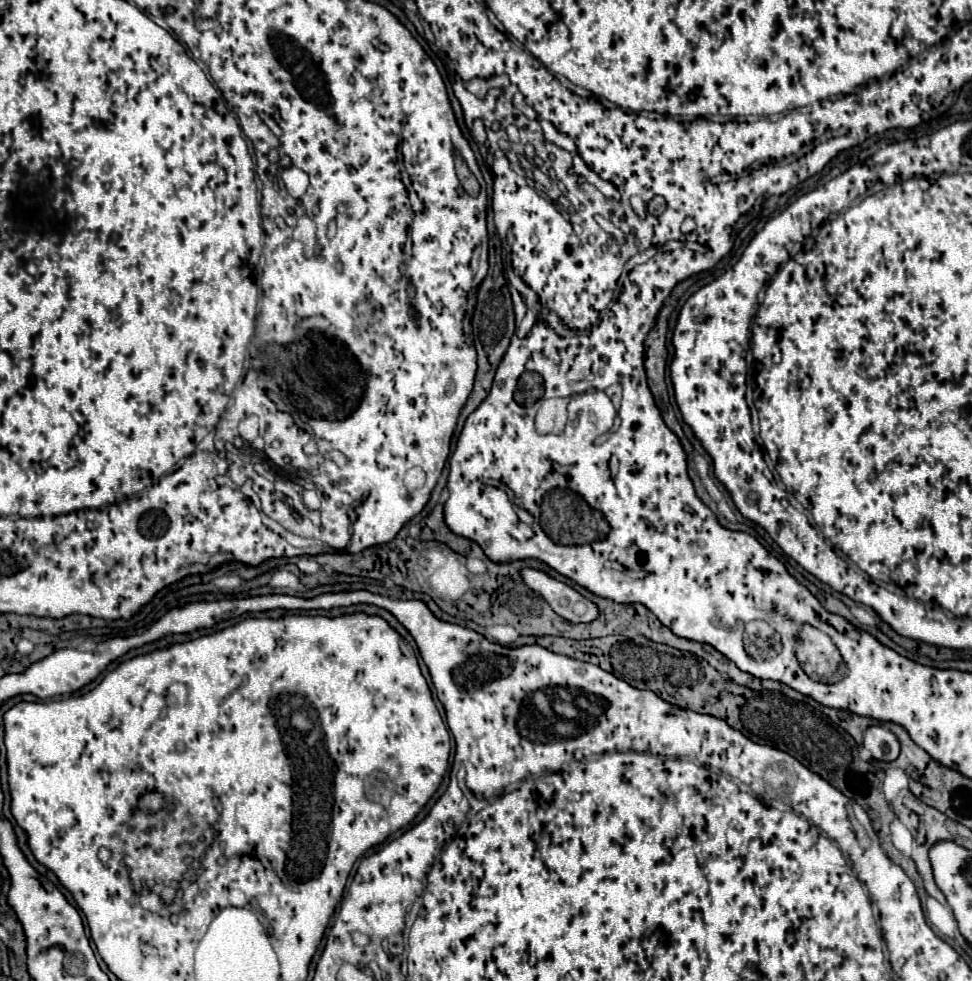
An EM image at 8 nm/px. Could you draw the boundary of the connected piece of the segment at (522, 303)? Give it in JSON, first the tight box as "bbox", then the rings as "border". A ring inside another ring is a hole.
{"bbox":[510,288,527,322],"border":[[[511,288],[510,294],[512,298],[515,318],[517,319],[516,322],[520,322],[520,318],[524,318],[527,311],[526,300],[516,289]]]}

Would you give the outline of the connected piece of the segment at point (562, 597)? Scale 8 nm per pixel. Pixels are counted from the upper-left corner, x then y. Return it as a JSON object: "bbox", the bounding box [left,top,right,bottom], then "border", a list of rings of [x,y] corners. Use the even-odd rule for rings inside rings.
{"bbox":[521,567,599,623],"border":[[[525,567],[521,569],[521,579],[529,589],[539,593],[557,615],[571,623],[589,623],[595,619],[595,615],[599,615],[595,603],[591,603],[567,583],[553,579],[545,571]]]}

